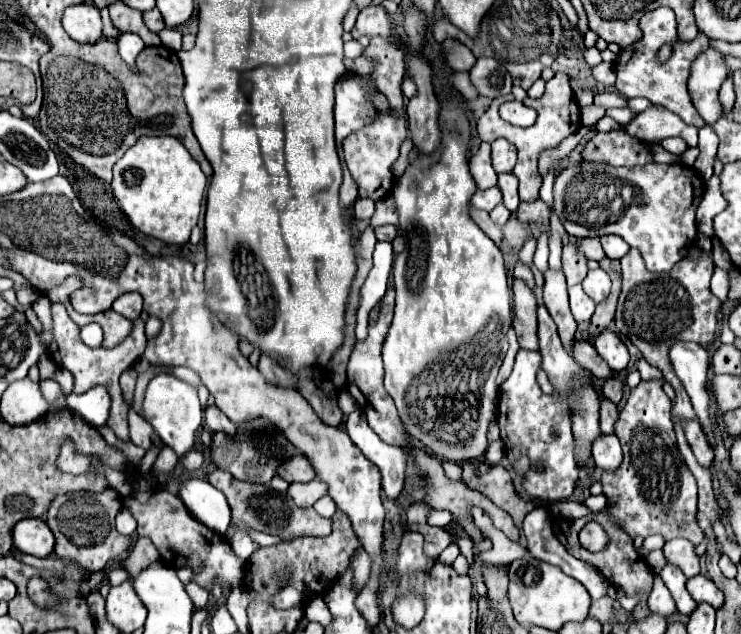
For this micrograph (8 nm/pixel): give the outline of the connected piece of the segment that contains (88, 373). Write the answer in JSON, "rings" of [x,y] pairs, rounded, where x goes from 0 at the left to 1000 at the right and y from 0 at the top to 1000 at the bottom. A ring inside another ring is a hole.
{"rings":[[[70,478],[70,503],[73,503],[73,550],[70,550],[70,566],[89,585],[94,585],[100,591],[100,620],[116,620],[119,614],[124,614],[124,607],[140,607],[146,610],[148,623],[151,623],[151,667],[146,667],[159,692],[173,696],[173,667],[170,667],[170,651],[173,642],[165,629],[165,617],[159,607],[159,595],[165,591],[165,585],[170,585],[173,579],[178,579],[194,557],[197,550],[197,528],[194,528],[194,506],[186,500],[181,503],[181,516],[175,522],[175,528],[159,541],[151,550],[124,550],[119,544],[113,544],[108,538],[108,519],[103,509],[97,509],[97,503],[89,494],[89,484],[81,484],[81,478]]]}

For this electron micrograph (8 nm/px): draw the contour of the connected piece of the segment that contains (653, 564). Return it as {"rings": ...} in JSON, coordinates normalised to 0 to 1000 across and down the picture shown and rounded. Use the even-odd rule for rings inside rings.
{"rings":[[[880,869],[880,872],[872,879],[872,888],[874,888],[874,894],[877,894],[883,904],[888,904],[891,894],[896,894],[899,879],[896,879],[893,869]]]}

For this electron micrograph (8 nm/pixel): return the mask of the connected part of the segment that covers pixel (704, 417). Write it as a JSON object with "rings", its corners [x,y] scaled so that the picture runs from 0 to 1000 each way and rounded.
{"rings":[[[912,541],[912,547],[907,547],[904,554],[904,566],[915,598],[926,610],[926,620],[955,689],[955,699],[964,705],[964,674],[958,664],[958,620],[953,614],[958,560],[950,547],[939,541]]]}

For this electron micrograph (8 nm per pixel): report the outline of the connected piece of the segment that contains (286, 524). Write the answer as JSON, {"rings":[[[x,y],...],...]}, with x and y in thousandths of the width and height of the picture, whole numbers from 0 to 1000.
{"rings":[[[289,740],[281,749],[281,762],[289,765],[291,771],[297,771],[305,781],[308,797],[313,803],[313,825],[318,825],[318,828],[332,825],[345,838],[354,838],[354,841],[362,841],[362,844],[375,844],[375,847],[383,847],[383,850],[397,850],[397,847],[410,847],[410,844],[440,847],[448,838],[448,819],[432,815],[421,800],[416,800],[416,803],[399,800],[389,787],[386,778],[367,774],[359,765],[321,759],[300,740]]]}

